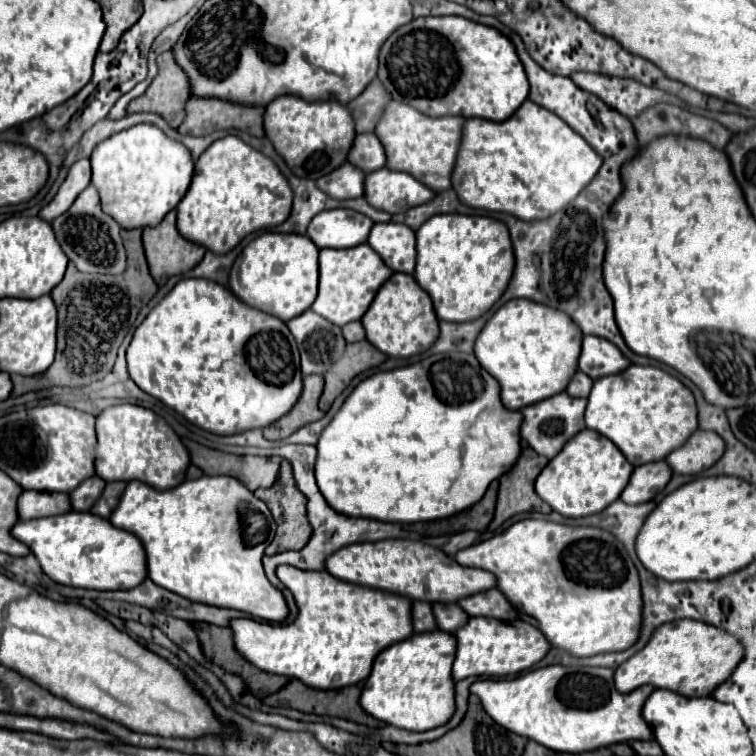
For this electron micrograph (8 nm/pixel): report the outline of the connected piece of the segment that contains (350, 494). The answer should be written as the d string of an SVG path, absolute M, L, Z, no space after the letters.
M442 353L442 355L430 355L414 365L406 365L400 369L392 371L382 371L374 373L368 379L360 381L354 391L346 397L344 405L340 411L334 415L330 425L322 431L320 441L316 443L318 457L316 457L316 481L320 487L320 493L324 495L326 503L348 517L370 517L378 521L392 521L392 523L418 523L418 521L434 521L434 519L444 519L452 517L474 503L482 499L486 493L488 485L504 475L518 459L520 455L520 423L522 423L522 413L520 411L508 411L502 401L500 401L500 385L498 381L488 375L476 357L472 353Z

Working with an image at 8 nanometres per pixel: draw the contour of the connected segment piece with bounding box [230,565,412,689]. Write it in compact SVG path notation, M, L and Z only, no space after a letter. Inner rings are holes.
M282 565L276 575L296 595L296 621L290 625L270 625L252 619L230 621L238 653L266 673L294 677L314 689L342 689L366 679L374 657L382 649L412 635L412 601L402 595L344 583L328 571L300 571Z

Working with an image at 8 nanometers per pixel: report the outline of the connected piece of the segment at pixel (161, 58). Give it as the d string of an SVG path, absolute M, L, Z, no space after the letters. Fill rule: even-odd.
M172 51L158 55L158 75L144 95L136 97L128 105L128 113L134 111L154 111L172 127L180 127L186 117L186 101L192 97L190 79L182 73L180 65L174 61Z

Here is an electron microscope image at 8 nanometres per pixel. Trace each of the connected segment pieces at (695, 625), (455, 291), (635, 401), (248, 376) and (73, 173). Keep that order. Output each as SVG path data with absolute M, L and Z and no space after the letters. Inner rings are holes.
M678 619L658 627L646 647L616 669L614 681L620 693L630 693L642 685L652 685L686 697L708 697L732 675L742 657L742 645L730 633L694 619Z
M434 215L416 231L416 251L414 277L430 295L442 321L462 323L484 315L504 293L514 269L508 229L492 217Z
M630 365L616 375L606 375L594 381L586 407L586 427L608 437L624 453L624 457L638 467L650 461L662 461L668 453L678 449L698 429L698 411L692 391L676 377L658 367Z
M182 279L146 315L126 351L130 379L148 395L216 435L262 429L286 415L302 393L298 347L286 323L244 305L228 287L214 281Z
M90 159L76 161L70 167L70 171L68 171L64 183L60 185L56 197L38 215L42 219L46 219L46 221L54 221L58 215L66 213L70 209L70 205L74 203L74 199L88 187L90 175L92 175L92 171L90 171Z

